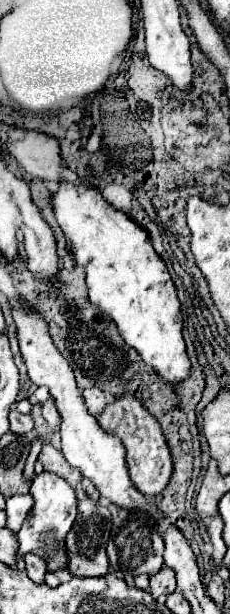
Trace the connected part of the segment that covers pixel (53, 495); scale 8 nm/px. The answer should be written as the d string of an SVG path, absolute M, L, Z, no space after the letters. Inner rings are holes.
M47 471L35 475L29 493L35 499L33 517L27 519L25 525L21 527L21 531L17 533L17 539L19 539L17 557L23 557L25 553L37 553L37 555L47 559L47 565L49 565L47 569L49 571L65 569L65 563L67 563L65 535L71 529L71 525L75 521L75 515L77 515L77 497L75 497L73 489L67 485L67 481L63 481L55 473L47 473Z

